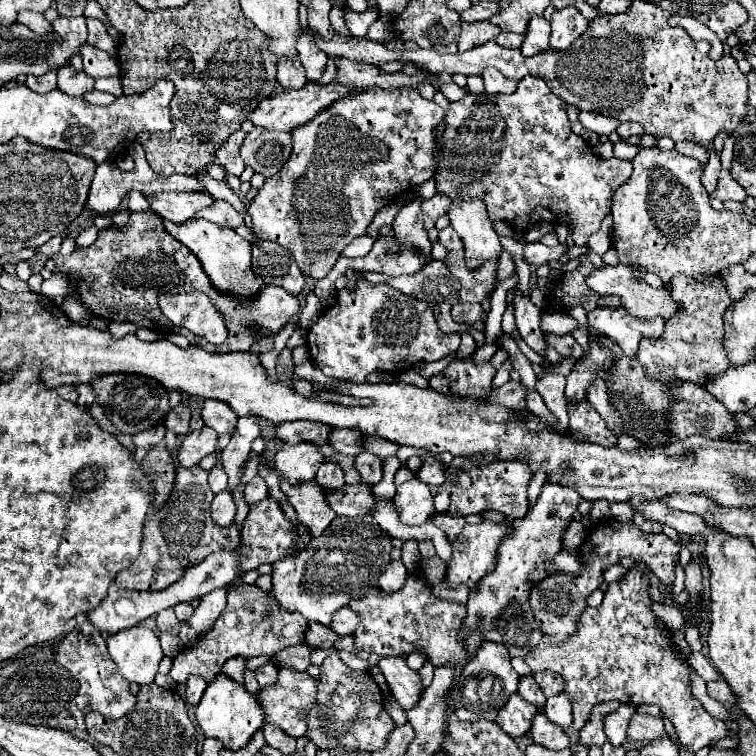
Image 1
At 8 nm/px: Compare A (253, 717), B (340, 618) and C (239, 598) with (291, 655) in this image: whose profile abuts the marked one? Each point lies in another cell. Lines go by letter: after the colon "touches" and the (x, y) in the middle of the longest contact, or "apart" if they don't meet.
A: apart
B: apart
C: touches (287, 647)

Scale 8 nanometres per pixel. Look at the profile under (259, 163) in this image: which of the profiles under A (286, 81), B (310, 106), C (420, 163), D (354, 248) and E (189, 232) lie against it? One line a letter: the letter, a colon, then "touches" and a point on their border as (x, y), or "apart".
A: apart
B: touches (273, 130)
C: touches (288, 158)
D: apart
E: apart

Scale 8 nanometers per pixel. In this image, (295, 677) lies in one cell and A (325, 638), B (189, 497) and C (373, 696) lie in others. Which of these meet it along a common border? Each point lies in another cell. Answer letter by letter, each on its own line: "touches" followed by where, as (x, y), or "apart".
A: apart
B: apart
C: touches (311, 707)

